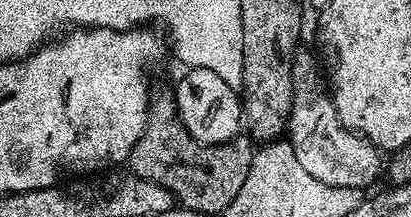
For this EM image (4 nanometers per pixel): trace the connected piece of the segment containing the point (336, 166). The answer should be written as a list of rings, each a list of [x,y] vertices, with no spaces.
[[[306,47],[298,48],[293,56],[291,79],[293,80],[293,102],[287,118],[287,140],[310,175],[315,175],[321,183],[333,187],[368,190],[367,187],[383,173],[383,157],[377,146],[353,133],[339,119],[339,111],[331,96],[330,86],[321,78],[317,57]]]

